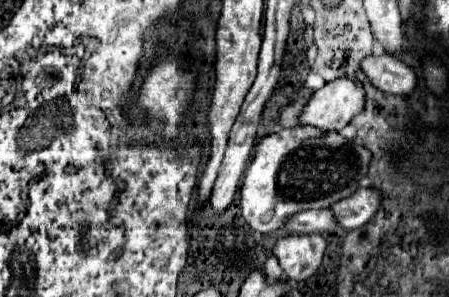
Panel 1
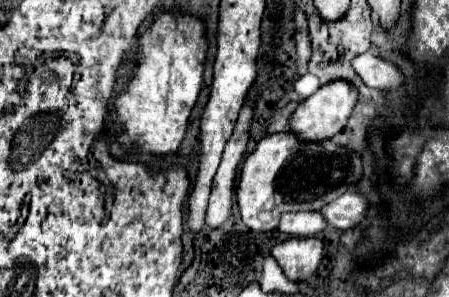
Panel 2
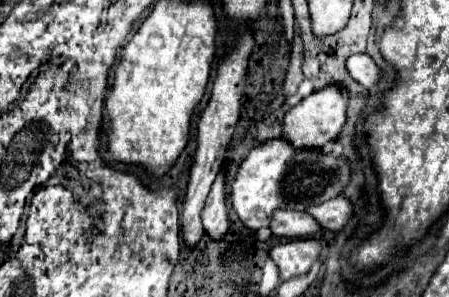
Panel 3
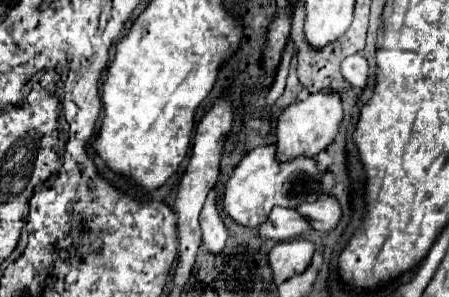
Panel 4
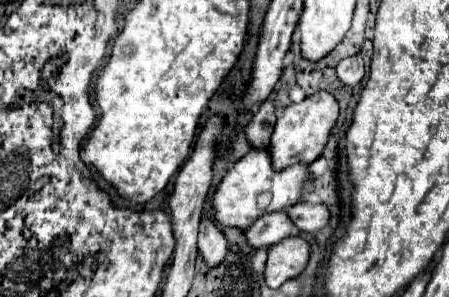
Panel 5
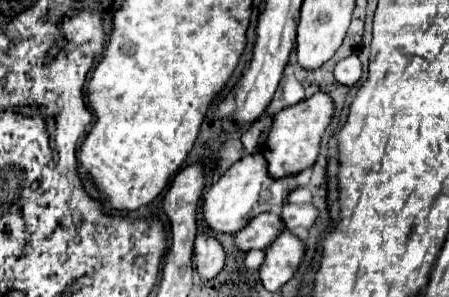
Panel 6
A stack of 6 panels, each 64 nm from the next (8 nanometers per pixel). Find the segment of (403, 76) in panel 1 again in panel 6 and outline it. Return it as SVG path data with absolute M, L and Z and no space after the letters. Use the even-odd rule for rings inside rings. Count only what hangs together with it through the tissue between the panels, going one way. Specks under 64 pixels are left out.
M356 54L340 60L334 68L334 74L336 74L336 80L340 84L346 84L346 86L354 86L358 80L360 80L360 74L362 74L362 64L360 64L360 58Z

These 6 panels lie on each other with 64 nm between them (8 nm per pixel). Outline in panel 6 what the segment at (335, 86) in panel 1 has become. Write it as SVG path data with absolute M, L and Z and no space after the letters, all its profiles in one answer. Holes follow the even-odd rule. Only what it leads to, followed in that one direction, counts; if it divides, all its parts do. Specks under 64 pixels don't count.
M318 92L312 98L306 98L294 106L280 110L274 116L272 130L268 134L266 150L262 150L264 158L268 160L268 172L272 178L282 178L286 174L298 174L312 166L320 154L322 134L330 126L334 116L334 102L328 94Z

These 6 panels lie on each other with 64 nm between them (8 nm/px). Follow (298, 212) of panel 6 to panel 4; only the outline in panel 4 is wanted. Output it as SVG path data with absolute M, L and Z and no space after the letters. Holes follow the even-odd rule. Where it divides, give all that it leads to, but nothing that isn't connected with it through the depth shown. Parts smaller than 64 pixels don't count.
M328 196L324 200L312 202L312 204L302 204L300 208L296 208L304 218L310 220L314 230L320 232L330 232L338 226L340 218L342 218L342 206L336 198Z

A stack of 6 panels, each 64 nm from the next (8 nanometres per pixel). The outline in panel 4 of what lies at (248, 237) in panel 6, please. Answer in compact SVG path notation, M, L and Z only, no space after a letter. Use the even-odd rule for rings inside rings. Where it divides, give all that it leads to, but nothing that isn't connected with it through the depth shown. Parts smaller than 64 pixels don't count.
M274 208L268 216L268 220L258 228L258 234L264 238L272 238L276 242L292 240L302 236L304 232L310 232L312 226L304 216L300 216L296 210L290 208Z

